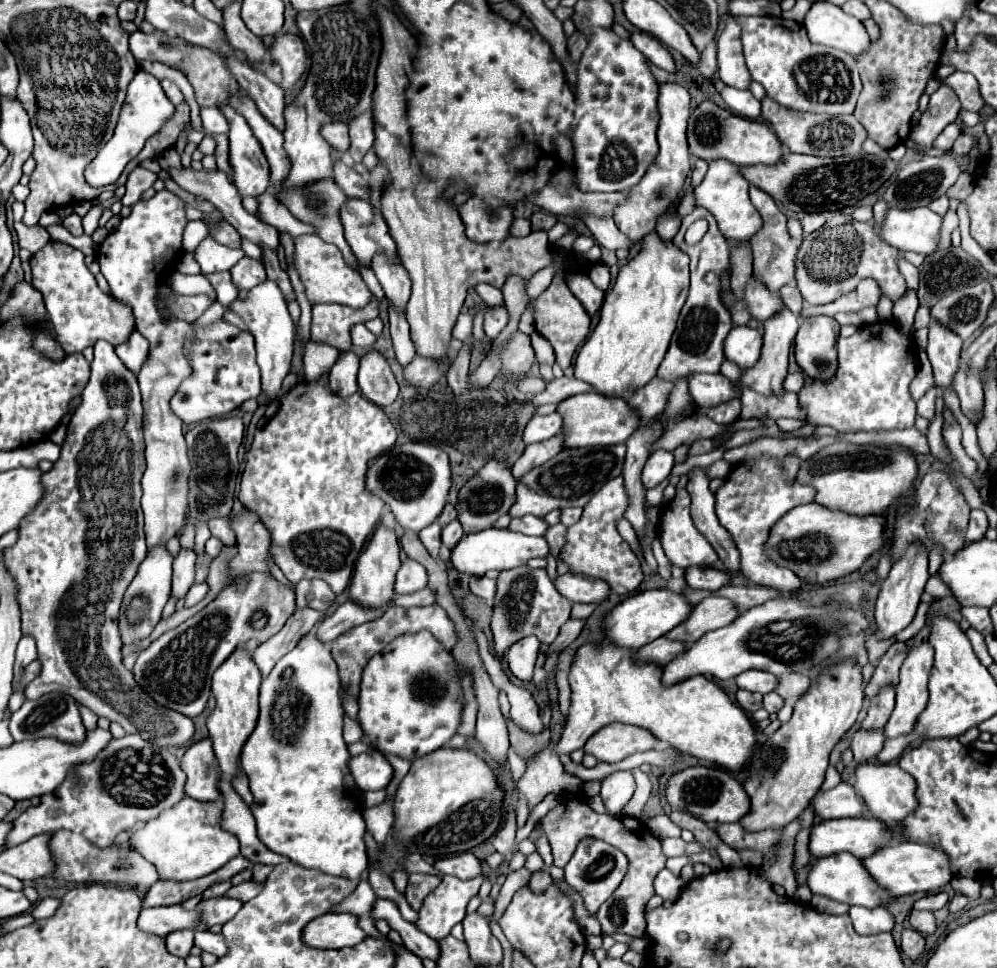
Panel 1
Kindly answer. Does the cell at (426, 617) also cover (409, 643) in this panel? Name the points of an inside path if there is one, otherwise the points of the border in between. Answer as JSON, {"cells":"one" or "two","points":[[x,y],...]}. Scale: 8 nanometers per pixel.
{"cells":"two","points":[[357,697],[359,696],[363,667],[374,654],[383,650],[398,636],[428,629],[438,639],[438,642],[441,642],[447,649],[452,649]]}

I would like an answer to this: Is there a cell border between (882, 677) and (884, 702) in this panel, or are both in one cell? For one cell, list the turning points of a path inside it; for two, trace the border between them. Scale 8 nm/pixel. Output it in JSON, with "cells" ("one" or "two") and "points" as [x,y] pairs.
{"cells":"two","points":[[866,708],[869,706],[869,703],[873,701],[873,699],[882,691],[882,688],[885,688],[886,686],[893,686],[894,688]]}

